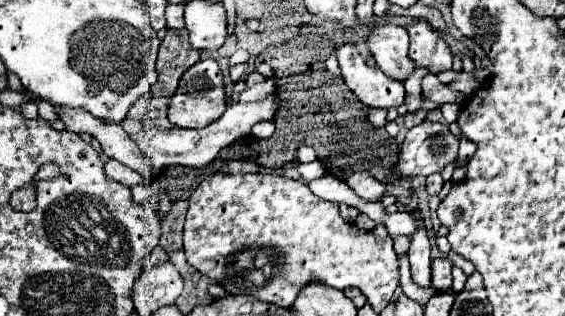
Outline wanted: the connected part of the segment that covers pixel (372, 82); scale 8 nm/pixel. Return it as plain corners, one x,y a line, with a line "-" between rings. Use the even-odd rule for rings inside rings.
353,45
339,47
337,59
347,87
357,95
357,99
363,105
391,109
403,103
405,97
403,83
389,79
377,67
367,67
363,57
355,51

